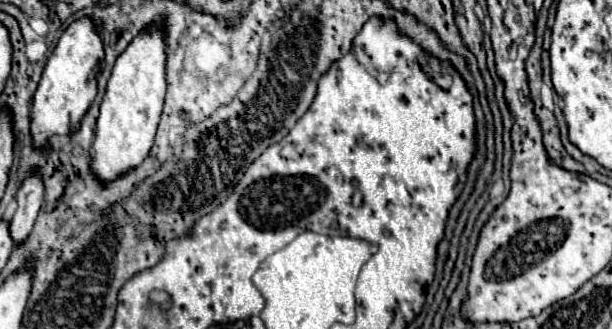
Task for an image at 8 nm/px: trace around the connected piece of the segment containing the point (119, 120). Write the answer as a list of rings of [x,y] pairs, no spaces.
[[[153,21],[145,25],[127,49],[117,57],[113,73],[107,81],[107,91],[97,119],[97,135],[93,141],[91,169],[101,181],[113,181],[129,169],[137,167],[149,153],[165,99],[165,23]]]

